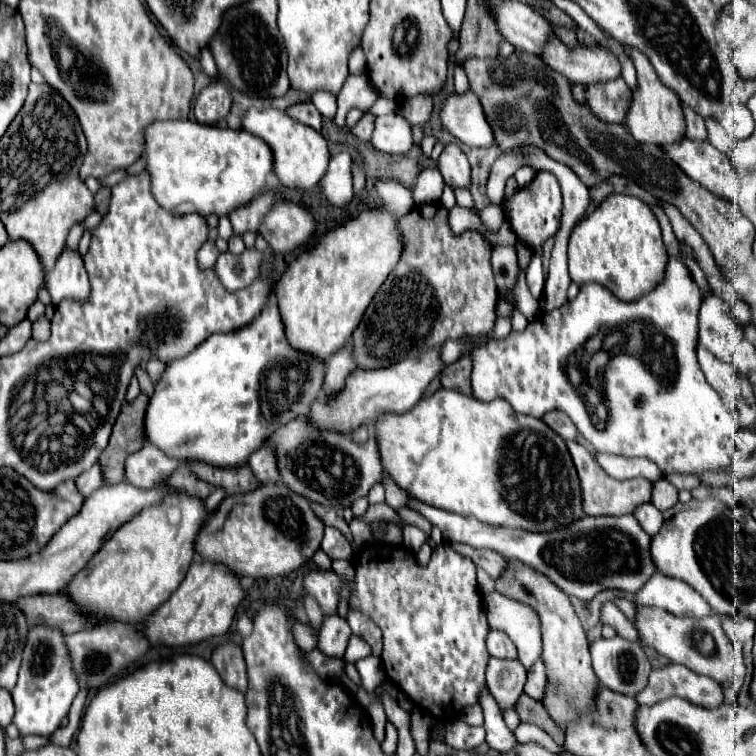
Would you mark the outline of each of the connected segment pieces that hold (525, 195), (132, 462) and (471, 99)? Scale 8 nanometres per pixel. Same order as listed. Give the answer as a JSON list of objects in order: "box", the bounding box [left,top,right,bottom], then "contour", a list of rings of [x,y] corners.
[{"box":[504,172,562,248],"contour":[[[536,172],[534,180],[518,188],[508,200],[506,200],[506,210],[504,216],[510,222],[510,228],[514,230],[516,238],[528,246],[528,248],[540,248],[548,238],[552,238],[558,230],[560,224],[560,210],[562,210],[562,194],[560,194],[560,184],[552,176],[552,172]]]},{"box":[126,444,180,488],"contour":[[[146,444],[126,460],[126,482],[136,488],[152,488],[154,484],[166,480],[180,460],[164,456],[156,446]]]},{"box":[440,90,494,148],"contour":[[[472,90],[464,94],[452,92],[440,108],[440,122],[460,142],[472,148],[488,148],[494,144],[492,128]]]}]

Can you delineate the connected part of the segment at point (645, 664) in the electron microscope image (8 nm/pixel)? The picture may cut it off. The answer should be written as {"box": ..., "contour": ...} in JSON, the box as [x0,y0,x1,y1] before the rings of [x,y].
{"box":[590,636,652,696],"contour":[[[614,636],[610,640],[598,638],[590,644],[590,654],[592,654],[592,668],[602,686],[606,686],[614,692],[620,692],[624,696],[636,696],[640,690],[646,688],[652,666],[638,642],[630,642],[620,636]]]}

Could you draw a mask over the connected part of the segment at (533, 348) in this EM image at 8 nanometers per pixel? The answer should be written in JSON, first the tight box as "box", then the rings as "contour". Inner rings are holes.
{"box":[470,256,748,476],"contour":[[[670,256],[670,258],[668,258],[666,274],[664,274],[662,282],[660,282],[656,288],[652,288],[652,292],[644,294],[644,296],[642,296],[640,300],[636,300],[636,302],[622,302],[620,298],[612,296],[612,292],[608,292],[608,288],[604,288],[604,286],[600,286],[600,284],[584,284],[584,286],[580,286],[580,292],[578,292],[578,296],[576,296],[572,302],[566,302],[562,308],[536,314],[536,318],[534,318],[522,332],[512,330],[506,338],[500,338],[500,340],[492,338],[492,340],[488,340],[486,344],[476,346],[476,348],[472,350],[472,354],[470,354],[470,356],[472,356],[472,394],[474,394],[474,398],[480,398],[480,400],[494,400],[496,396],[504,396],[504,398],[514,406],[516,412],[520,412],[520,414],[530,414],[530,416],[536,416],[536,418],[542,418],[542,416],[544,416],[546,412],[550,412],[550,410],[564,410],[564,412],[572,418],[572,422],[576,424],[576,428],[580,430],[580,434],[584,434],[584,436],[592,442],[592,446],[594,446],[598,452],[620,454],[620,456],[630,456],[630,458],[634,458],[634,456],[650,458],[652,462],[658,464],[658,468],[660,468],[662,474],[666,474],[666,476],[670,476],[670,474],[702,474],[702,472],[724,472],[724,470],[730,470],[730,466],[732,466],[734,462],[740,462],[740,460],[746,460],[746,458],[748,458],[748,450],[744,450],[744,446],[742,446],[742,440],[740,440],[740,436],[738,436],[738,434],[740,434],[740,426],[736,424],[734,416],[730,414],[728,408],[724,408],[724,402],[720,400],[720,396],[716,396],[716,390],[708,384],[708,380],[704,380],[704,372],[700,372],[700,364],[696,364],[698,310],[700,310],[700,304],[702,304],[700,288],[698,288],[698,284],[696,284],[692,272],[690,272],[688,266],[684,264],[684,260],[678,258],[678,256]],[[632,320],[650,320],[650,322],[666,336],[666,340],[670,342],[670,346],[672,346],[672,360],[668,362],[668,370],[666,370],[664,374],[652,376],[652,372],[648,370],[648,366],[646,366],[640,358],[630,356],[630,354],[612,356],[610,362],[608,362],[608,366],[606,366],[606,370],[604,370],[604,392],[606,392],[606,406],[608,406],[608,410],[610,410],[610,424],[606,424],[606,428],[596,428],[596,426],[592,424],[592,420],[590,420],[590,414],[588,414],[588,410],[586,410],[586,404],[582,402],[580,394],[576,392],[576,388],[574,388],[574,386],[570,384],[570,380],[568,380],[566,364],[568,364],[568,358],[570,358],[572,354],[576,354],[576,352],[586,344],[586,340],[588,340],[590,336],[594,336],[594,334],[600,332],[600,330],[616,330],[618,326],[622,326],[622,324],[626,324],[626,322],[632,322]]]}

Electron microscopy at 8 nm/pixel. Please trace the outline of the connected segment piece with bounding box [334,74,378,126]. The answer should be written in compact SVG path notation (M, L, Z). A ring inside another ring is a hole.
M366 74L350 76L338 94L338 112L334 118L336 124L342 126L342 118L348 114L350 108L360 108L362 112L370 110L376 98L378 98L378 92L376 88L372 88L372 82L368 80Z

